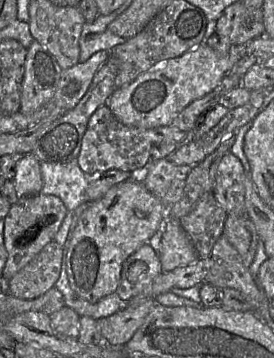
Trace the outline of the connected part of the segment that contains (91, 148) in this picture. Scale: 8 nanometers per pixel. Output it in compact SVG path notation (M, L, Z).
M107 104L100 106L90 117L87 129L82 137L77 163L90 178L107 170L120 169L131 174L139 174L151 160L151 149L162 141L181 144L189 139L191 133L184 132L172 125L151 129L127 126L121 123Z

